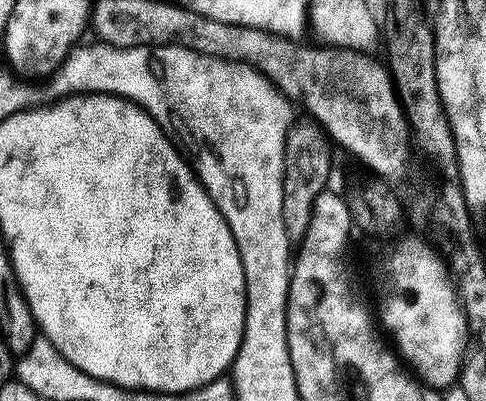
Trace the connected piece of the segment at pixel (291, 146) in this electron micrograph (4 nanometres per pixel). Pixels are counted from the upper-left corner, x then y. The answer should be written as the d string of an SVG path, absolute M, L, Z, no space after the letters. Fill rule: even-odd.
M297 119L289 127L284 147L284 177L282 178L282 220L289 245L299 245L308 229L314 202L326 191L327 174L334 161L333 141L327 131L312 120Z

